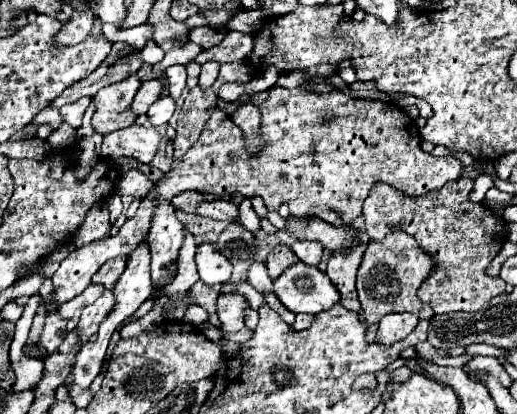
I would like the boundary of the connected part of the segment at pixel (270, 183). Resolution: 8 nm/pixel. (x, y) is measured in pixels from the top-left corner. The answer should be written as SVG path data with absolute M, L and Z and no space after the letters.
M279 85L269 89L267 101L259 105L263 111L263 151L261 153L247 153L245 143L241 141L241 129L237 127L230 117L223 117L223 111L215 109L205 123L203 133L199 135L197 143L187 151L187 155L181 161L173 161L171 169L163 175L161 181L151 189L151 193L141 201L135 217L127 219L125 225L119 229L119 233L109 239L101 239L97 243L89 243L85 247L73 249L55 271L53 279L53 299L51 305L59 307L65 301L71 301L77 297L89 283L93 273L99 271L99 267L117 257L127 257L141 239L149 235L149 223L153 219L153 203L167 201L171 203L173 195L179 195L181 191L201 191L201 193L213 193L213 195L233 195L241 193L245 197L261 197L269 211L277 211L283 203L289 205L289 213L293 217L301 215L317 215L325 219L327 223L341 225L341 223L353 223L355 217L361 215L361 207L373 185L387 183L395 187L397 191L403 191L405 195L425 195L427 191L441 189L447 181L455 181L461 177L463 165L455 157L433 157L429 153L423 153L419 147L417 137L417 125L415 121L395 103L385 101L363 101L347 97L341 91L333 93L313 93L303 87L297 89L283 89Z

